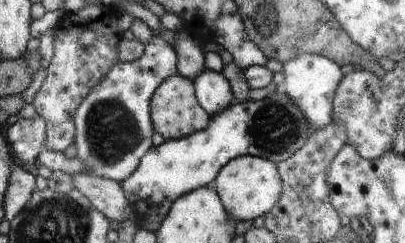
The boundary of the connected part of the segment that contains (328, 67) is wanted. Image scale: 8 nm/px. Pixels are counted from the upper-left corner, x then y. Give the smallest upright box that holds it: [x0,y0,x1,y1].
[282,53,343,130]

